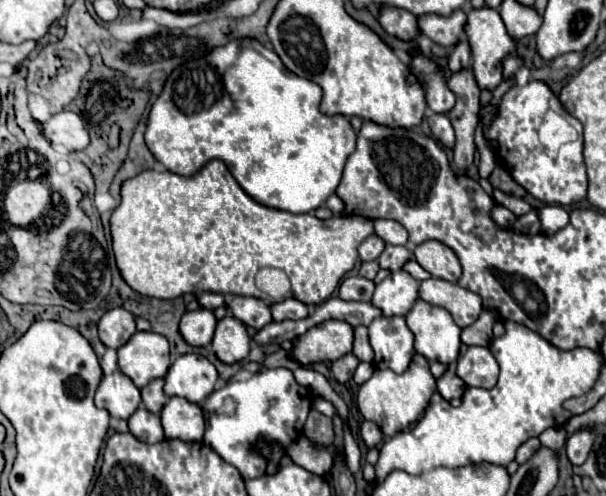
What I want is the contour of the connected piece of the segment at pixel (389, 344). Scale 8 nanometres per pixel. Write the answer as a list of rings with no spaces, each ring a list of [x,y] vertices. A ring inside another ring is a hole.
[[[376,317],[368,327],[368,335],[378,369],[392,369],[394,373],[404,373],[404,369],[408,369],[414,349],[412,333],[408,333],[404,317]]]

